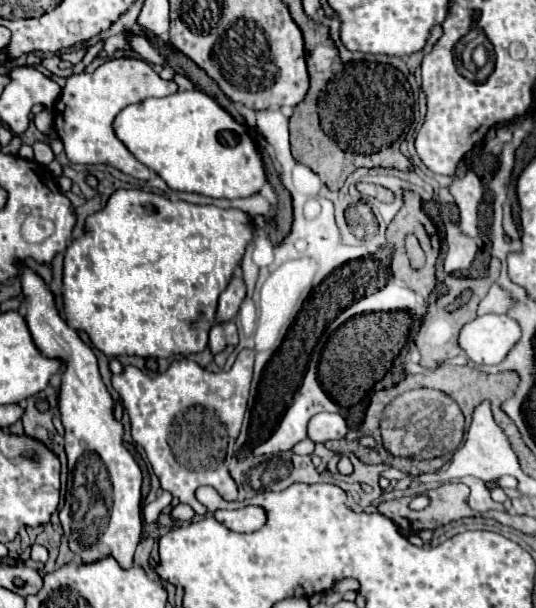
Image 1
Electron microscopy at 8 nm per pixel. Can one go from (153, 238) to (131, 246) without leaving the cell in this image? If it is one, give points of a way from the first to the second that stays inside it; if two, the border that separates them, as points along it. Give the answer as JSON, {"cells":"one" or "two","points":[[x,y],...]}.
{"cells":"one","points":[[143,242]]}

